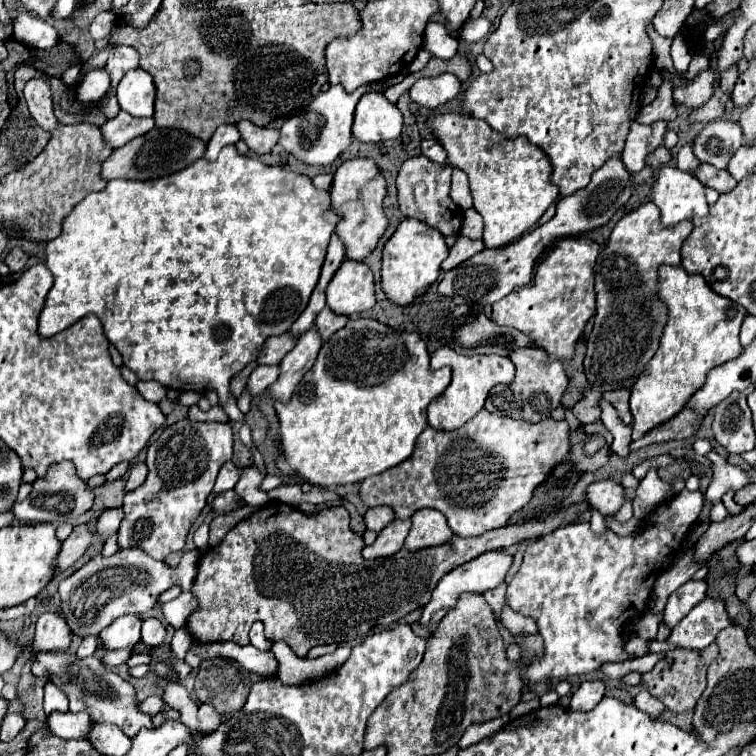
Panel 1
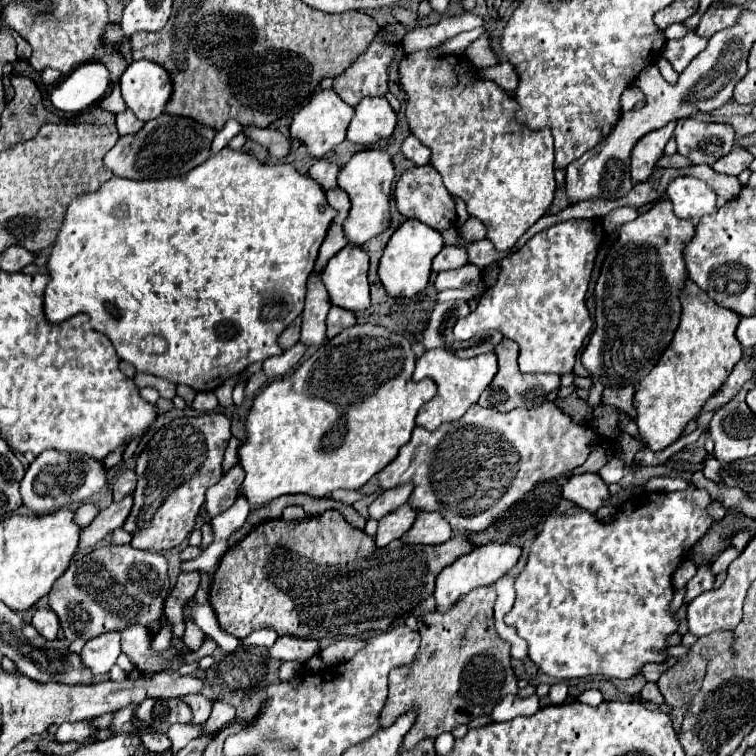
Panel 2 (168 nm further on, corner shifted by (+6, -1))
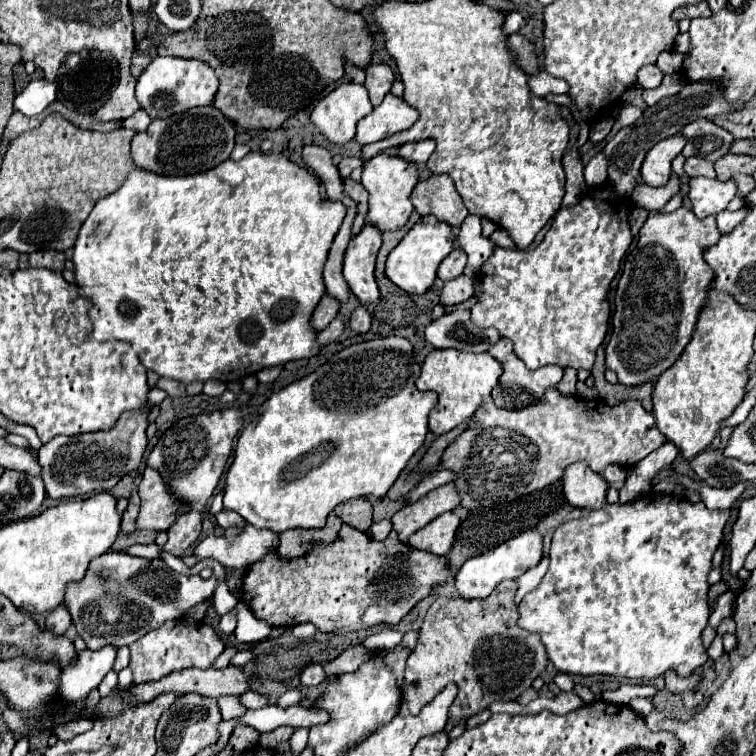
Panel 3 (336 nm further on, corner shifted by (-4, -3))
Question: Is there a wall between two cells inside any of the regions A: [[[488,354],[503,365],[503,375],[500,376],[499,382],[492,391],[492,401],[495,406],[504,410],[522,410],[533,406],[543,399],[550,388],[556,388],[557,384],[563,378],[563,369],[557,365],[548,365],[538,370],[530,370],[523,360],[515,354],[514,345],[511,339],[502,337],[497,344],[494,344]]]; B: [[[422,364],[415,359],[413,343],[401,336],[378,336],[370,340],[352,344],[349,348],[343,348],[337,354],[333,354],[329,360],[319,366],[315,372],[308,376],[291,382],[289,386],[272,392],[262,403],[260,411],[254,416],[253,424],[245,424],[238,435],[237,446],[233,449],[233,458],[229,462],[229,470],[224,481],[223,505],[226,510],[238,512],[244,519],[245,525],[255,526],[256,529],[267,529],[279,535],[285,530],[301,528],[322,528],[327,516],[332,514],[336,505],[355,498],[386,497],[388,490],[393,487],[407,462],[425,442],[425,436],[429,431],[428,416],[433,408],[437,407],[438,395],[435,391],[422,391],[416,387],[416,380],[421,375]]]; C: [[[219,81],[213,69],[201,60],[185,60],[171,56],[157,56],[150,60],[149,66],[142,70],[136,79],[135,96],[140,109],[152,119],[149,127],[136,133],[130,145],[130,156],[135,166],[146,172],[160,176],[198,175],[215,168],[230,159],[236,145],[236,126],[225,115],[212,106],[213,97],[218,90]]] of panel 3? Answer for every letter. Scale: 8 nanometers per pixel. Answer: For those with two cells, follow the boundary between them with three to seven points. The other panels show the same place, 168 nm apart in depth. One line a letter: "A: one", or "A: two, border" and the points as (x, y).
A: one
B: one
C: two, border (211, 105), (191, 107), (166, 118), (152, 120)

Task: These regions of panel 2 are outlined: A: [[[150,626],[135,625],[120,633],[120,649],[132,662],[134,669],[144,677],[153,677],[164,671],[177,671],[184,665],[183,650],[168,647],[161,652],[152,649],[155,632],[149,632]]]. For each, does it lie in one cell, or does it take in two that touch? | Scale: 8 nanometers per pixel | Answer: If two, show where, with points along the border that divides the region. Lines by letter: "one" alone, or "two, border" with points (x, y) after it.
A: one

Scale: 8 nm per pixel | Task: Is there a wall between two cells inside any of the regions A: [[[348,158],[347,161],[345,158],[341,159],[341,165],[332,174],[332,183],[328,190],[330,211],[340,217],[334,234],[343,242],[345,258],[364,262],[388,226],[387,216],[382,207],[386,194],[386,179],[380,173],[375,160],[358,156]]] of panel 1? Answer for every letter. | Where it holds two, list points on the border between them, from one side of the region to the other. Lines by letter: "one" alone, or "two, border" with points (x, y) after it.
A: one

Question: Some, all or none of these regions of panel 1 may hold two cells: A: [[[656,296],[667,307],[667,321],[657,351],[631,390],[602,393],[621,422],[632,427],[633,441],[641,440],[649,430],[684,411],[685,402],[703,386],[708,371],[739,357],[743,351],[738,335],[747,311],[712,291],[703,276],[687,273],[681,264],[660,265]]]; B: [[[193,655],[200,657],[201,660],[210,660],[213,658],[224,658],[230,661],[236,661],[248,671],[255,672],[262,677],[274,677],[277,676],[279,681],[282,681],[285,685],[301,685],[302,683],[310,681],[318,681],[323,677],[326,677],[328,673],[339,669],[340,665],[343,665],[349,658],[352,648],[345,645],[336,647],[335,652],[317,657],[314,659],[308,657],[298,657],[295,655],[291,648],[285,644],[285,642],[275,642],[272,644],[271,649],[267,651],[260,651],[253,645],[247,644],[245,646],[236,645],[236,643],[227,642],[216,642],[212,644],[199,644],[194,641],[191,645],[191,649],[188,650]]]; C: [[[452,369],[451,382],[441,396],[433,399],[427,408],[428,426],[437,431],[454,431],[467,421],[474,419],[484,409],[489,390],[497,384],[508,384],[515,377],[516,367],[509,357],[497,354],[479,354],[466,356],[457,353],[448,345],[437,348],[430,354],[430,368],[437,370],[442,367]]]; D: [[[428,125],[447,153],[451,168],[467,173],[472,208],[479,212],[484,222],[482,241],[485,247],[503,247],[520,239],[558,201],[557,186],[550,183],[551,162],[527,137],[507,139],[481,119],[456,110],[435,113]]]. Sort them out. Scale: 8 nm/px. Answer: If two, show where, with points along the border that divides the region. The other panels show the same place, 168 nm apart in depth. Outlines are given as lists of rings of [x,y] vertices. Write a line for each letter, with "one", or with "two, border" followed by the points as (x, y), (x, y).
A: two, border (630, 390), (628, 406), (632, 418), (630, 426)
B: two, border (270, 649), (277, 663), (275, 675)
C: one
D: one

